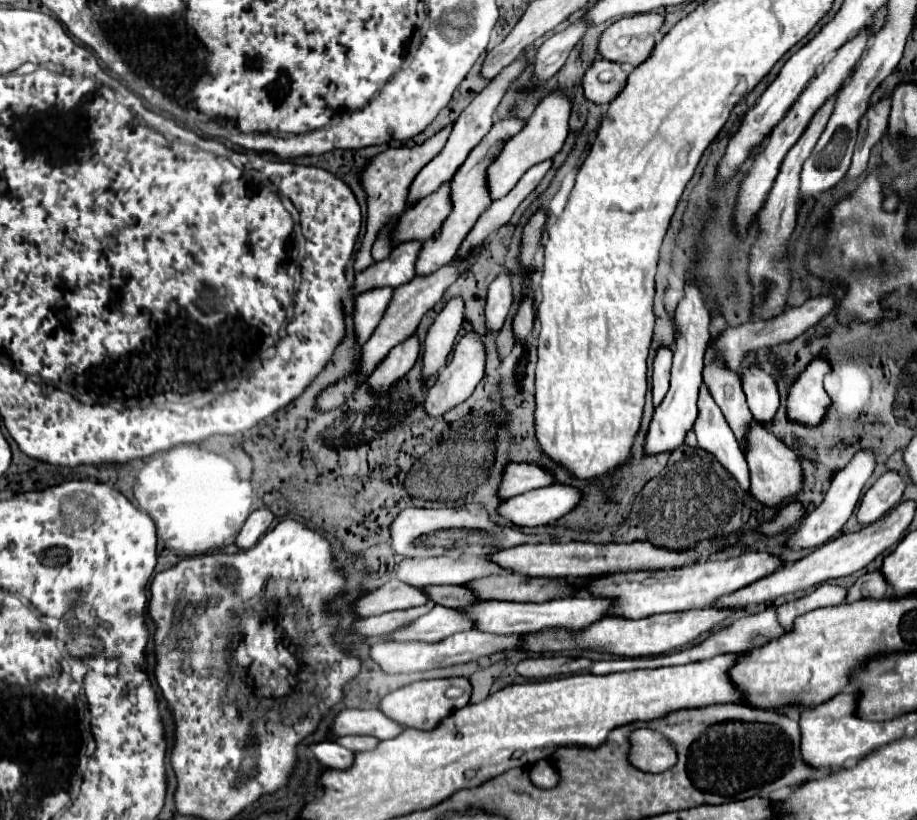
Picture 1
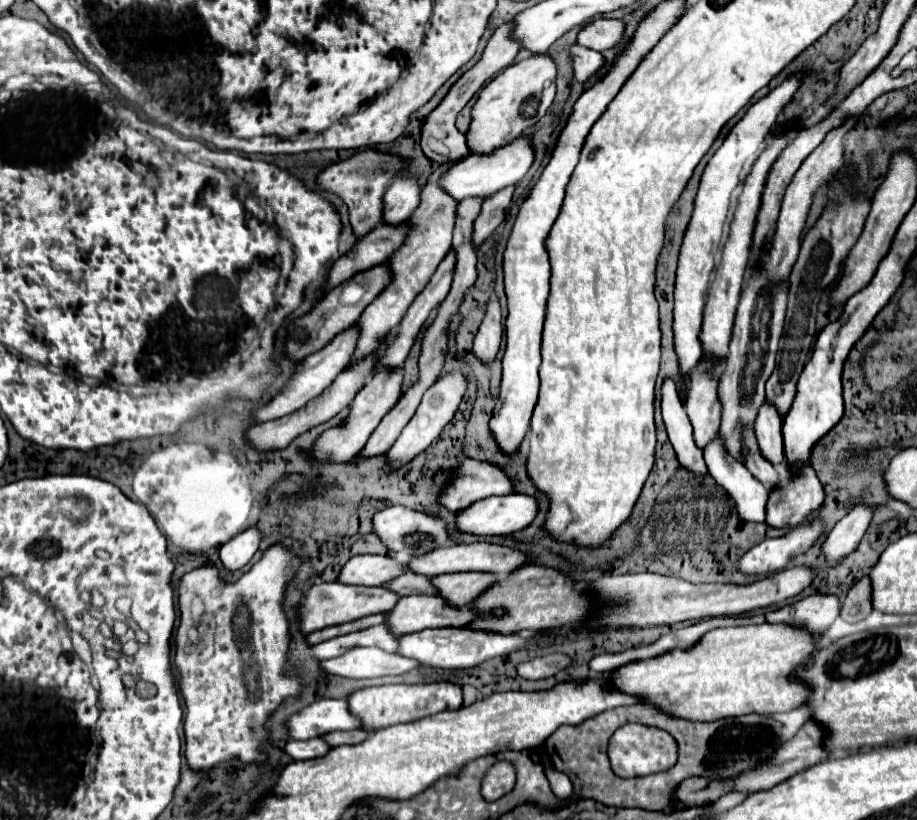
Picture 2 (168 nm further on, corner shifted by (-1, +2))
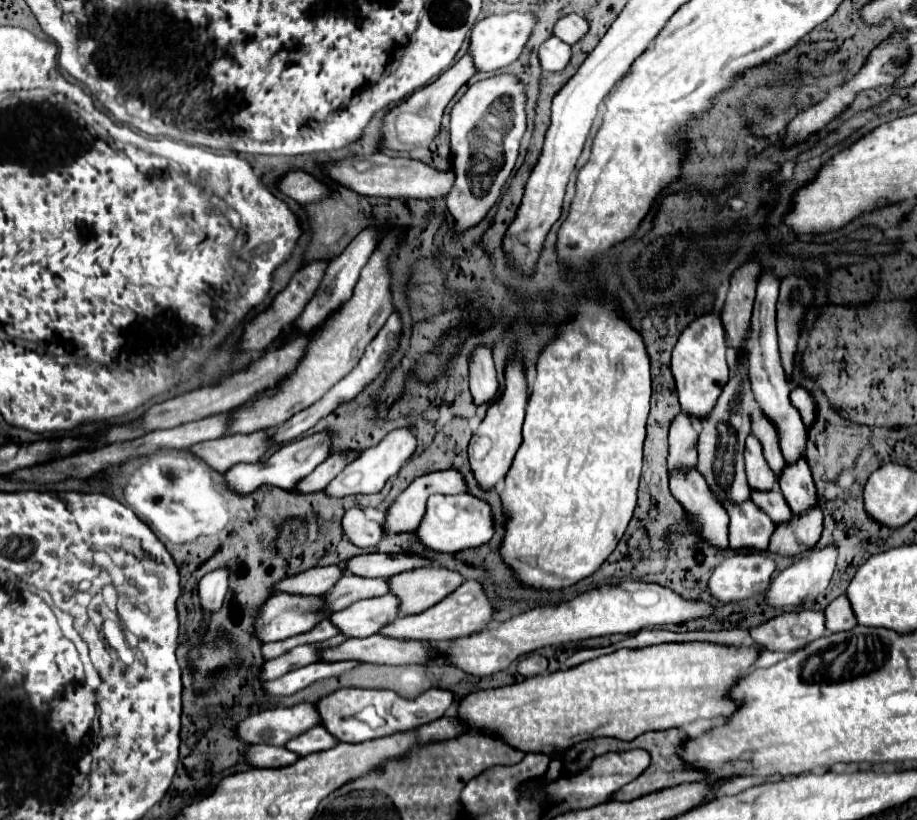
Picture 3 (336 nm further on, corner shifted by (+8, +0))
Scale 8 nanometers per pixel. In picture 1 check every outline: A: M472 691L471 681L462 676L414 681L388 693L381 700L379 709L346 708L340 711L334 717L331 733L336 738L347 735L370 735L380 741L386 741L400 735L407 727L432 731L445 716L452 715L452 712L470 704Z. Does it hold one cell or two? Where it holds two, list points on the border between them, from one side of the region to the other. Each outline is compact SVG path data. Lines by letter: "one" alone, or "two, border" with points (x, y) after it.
A: two, border (378, 709), (394, 721), (400, 722), (405, 728)

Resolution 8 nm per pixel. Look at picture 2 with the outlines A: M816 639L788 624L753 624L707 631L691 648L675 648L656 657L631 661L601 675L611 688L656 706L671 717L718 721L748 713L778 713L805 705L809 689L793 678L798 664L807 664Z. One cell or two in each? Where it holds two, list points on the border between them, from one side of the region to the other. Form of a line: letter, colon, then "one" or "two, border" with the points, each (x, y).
A: one

